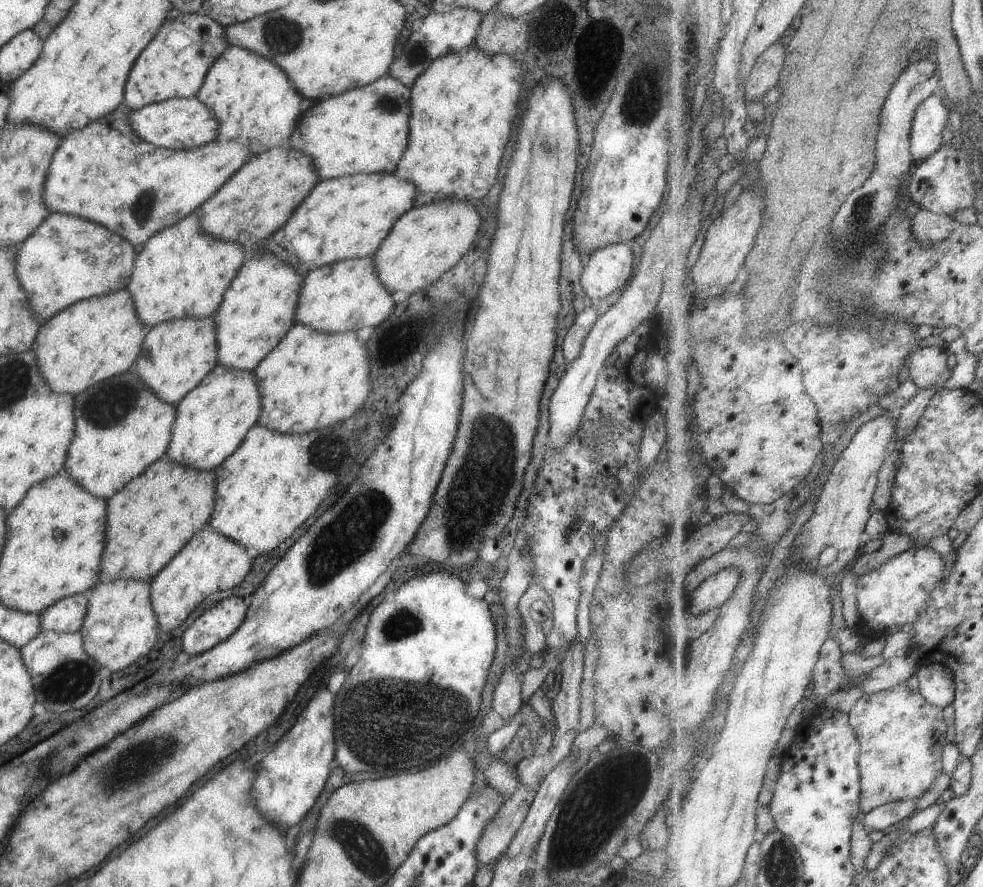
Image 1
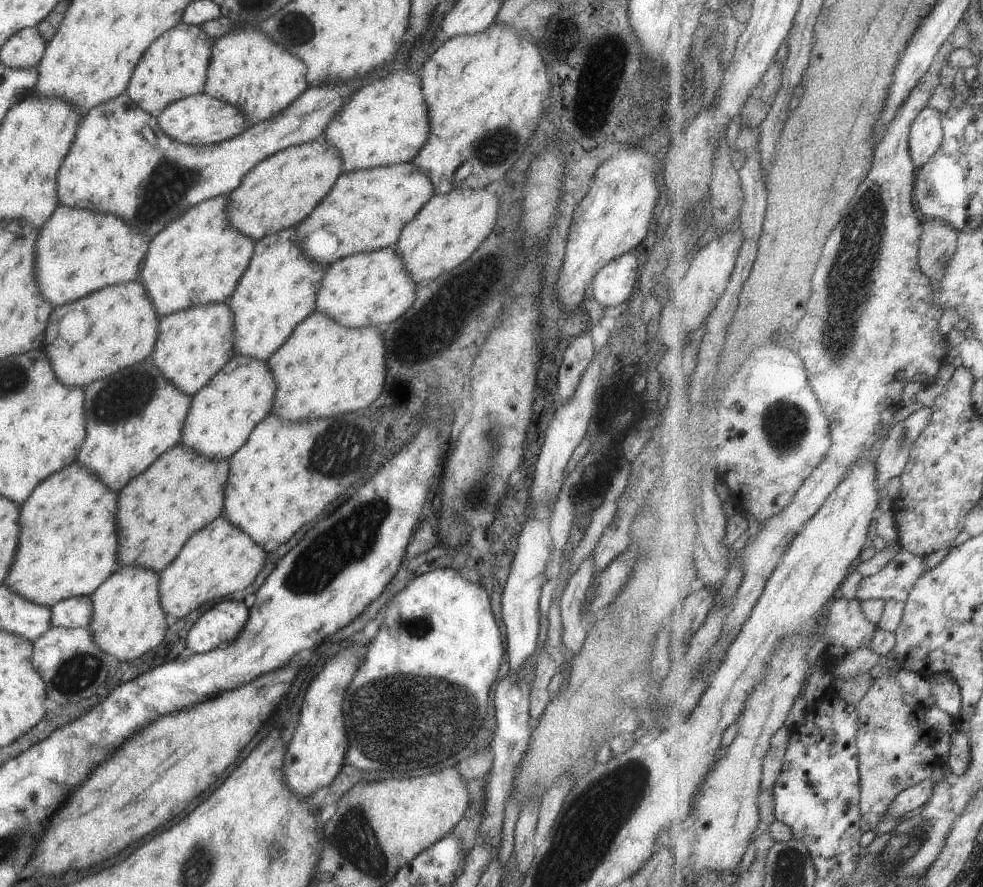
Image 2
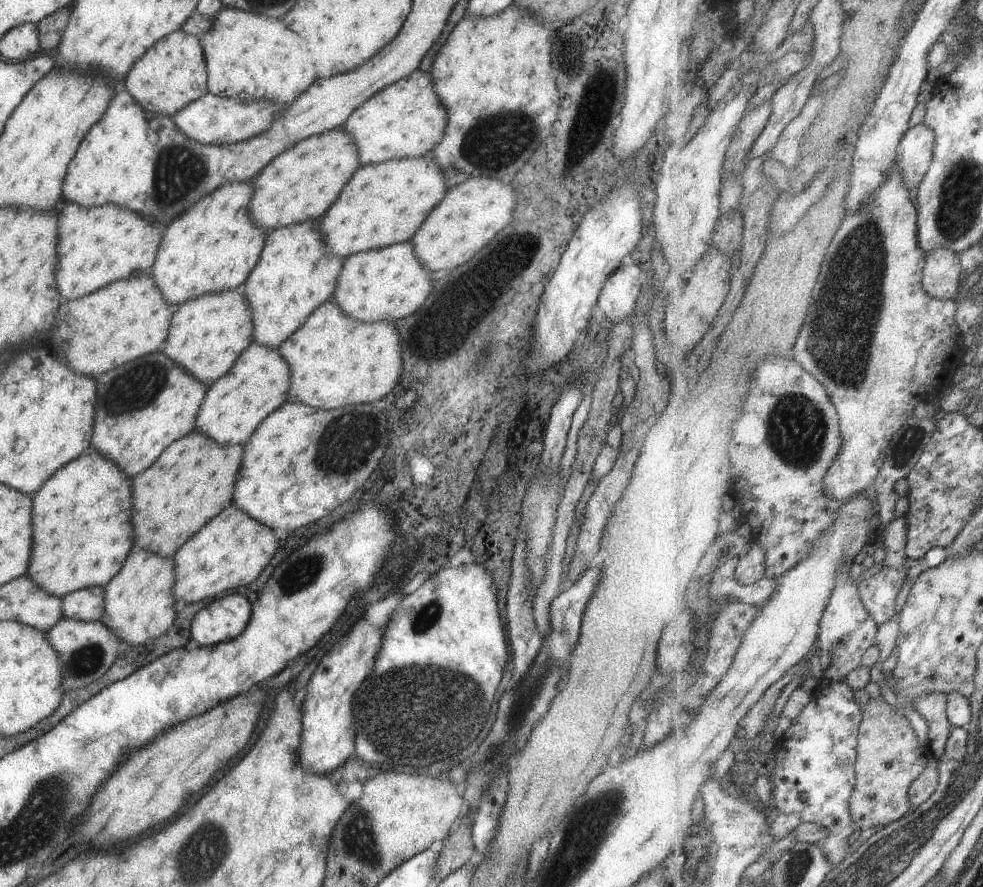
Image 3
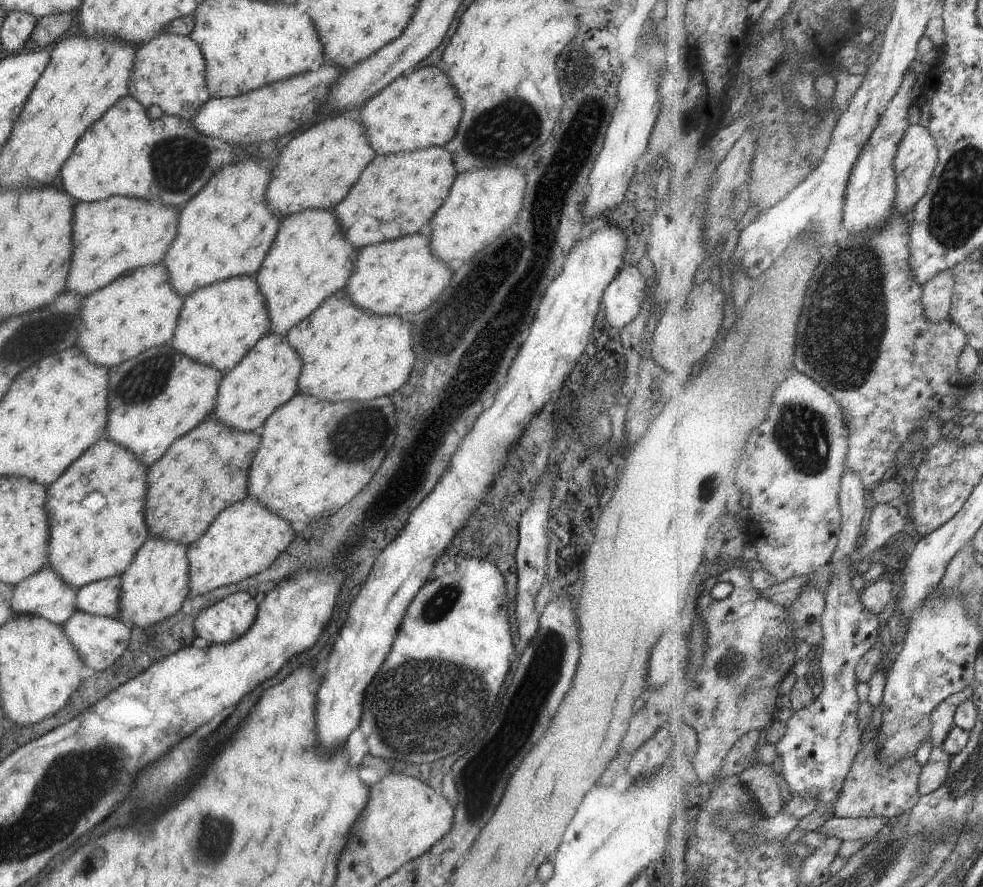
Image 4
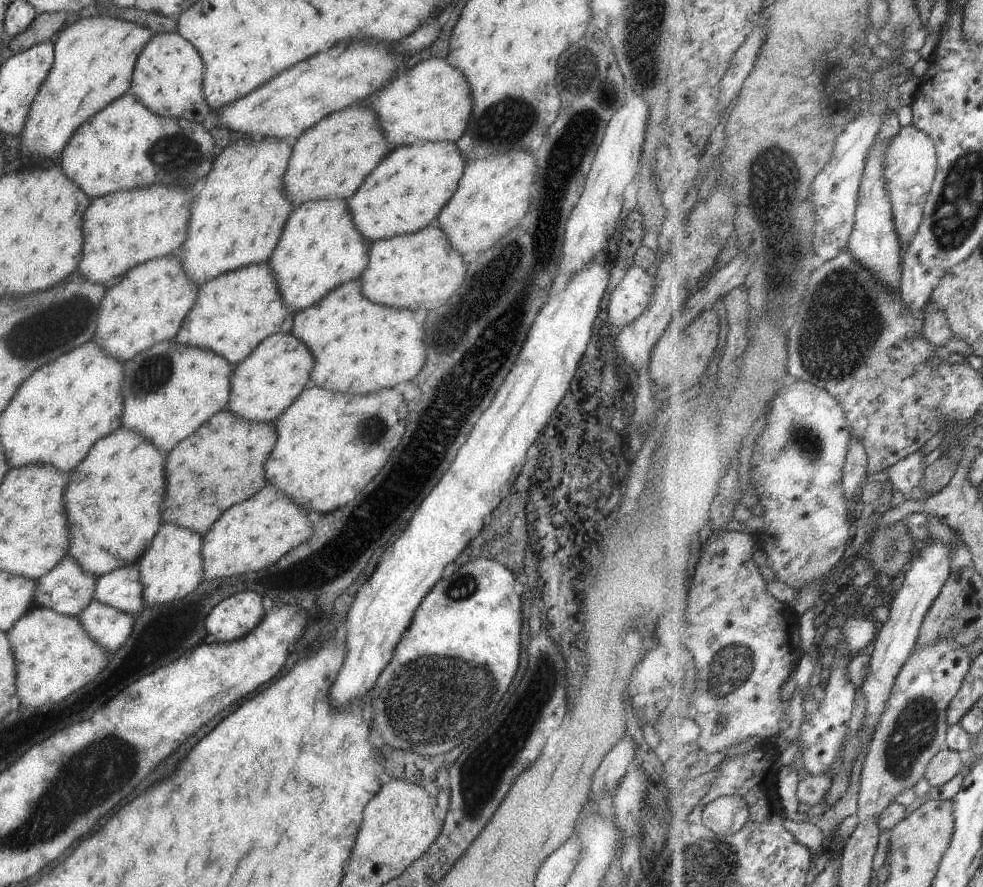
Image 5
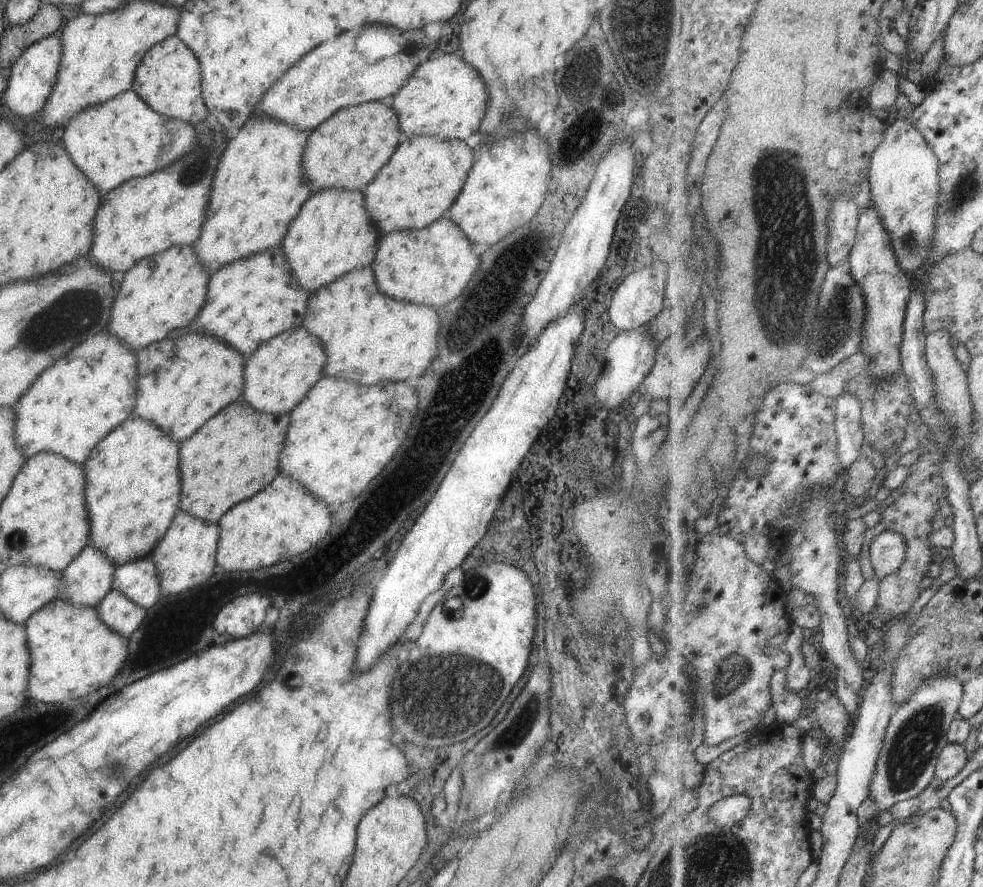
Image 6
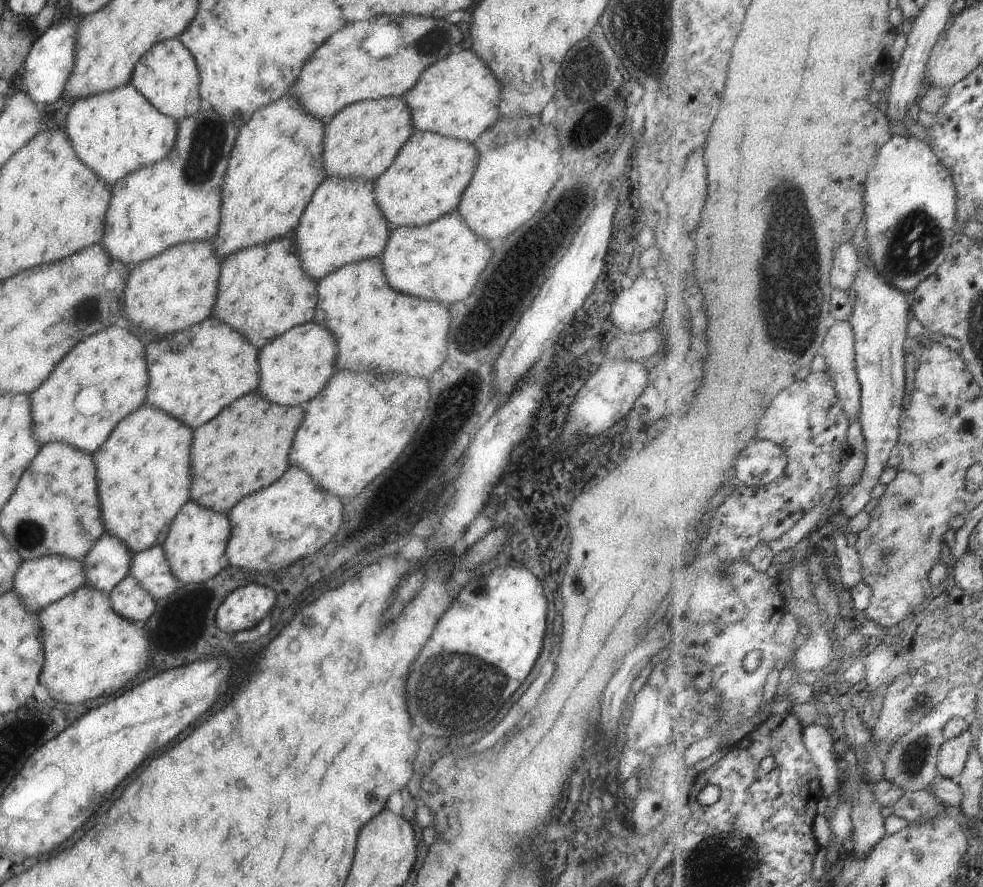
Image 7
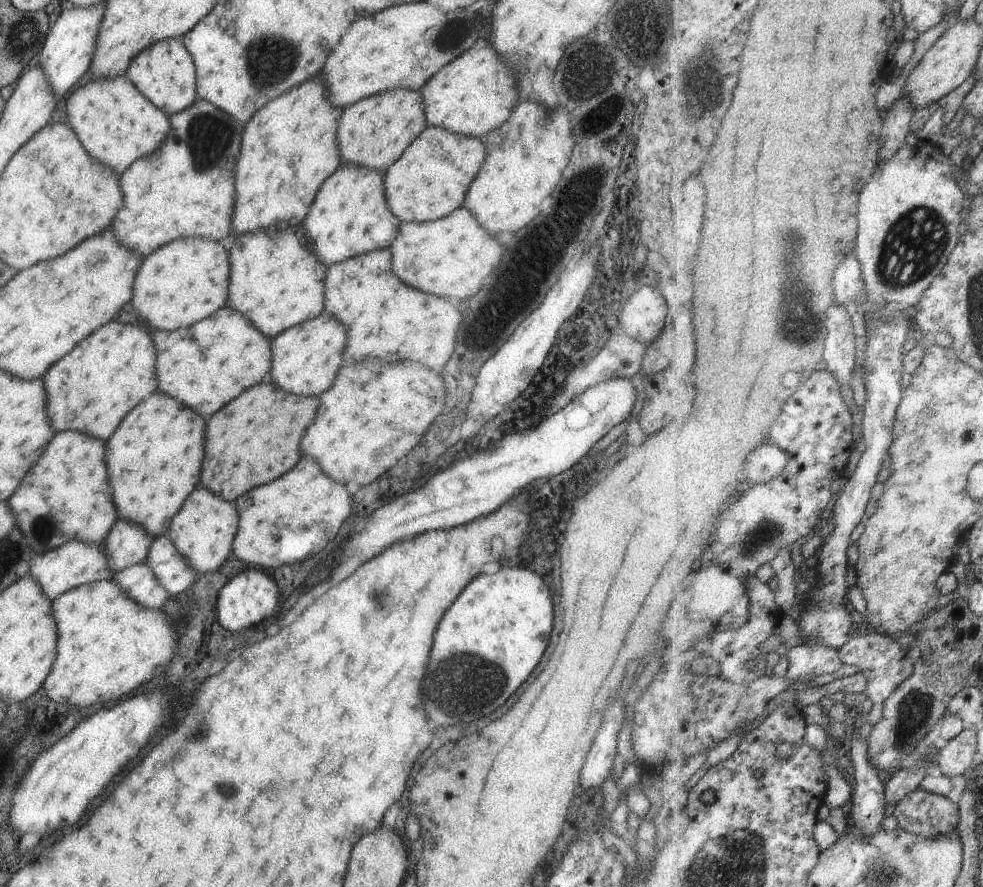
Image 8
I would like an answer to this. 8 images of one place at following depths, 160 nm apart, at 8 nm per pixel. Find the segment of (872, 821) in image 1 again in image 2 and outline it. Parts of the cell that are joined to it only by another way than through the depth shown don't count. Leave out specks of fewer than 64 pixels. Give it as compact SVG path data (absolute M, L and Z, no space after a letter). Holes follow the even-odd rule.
M929 779L900 793L889 806L886 817L904 819L905 816L910 816L924 808L933 797L934 786L933 780Z

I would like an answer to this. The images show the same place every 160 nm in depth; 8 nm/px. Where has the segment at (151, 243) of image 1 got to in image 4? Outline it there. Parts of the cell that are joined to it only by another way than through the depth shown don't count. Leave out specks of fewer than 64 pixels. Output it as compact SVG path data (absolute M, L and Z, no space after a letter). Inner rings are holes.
M252 152L234 164L219 167L211 175L209 182L179 208L175 238L161 260L168 270L168 282L177 294L185 297L191 291L212 282L257 272L281 219L269 210L264 197L271 178L270 170L271 168L260 166L257 154Z

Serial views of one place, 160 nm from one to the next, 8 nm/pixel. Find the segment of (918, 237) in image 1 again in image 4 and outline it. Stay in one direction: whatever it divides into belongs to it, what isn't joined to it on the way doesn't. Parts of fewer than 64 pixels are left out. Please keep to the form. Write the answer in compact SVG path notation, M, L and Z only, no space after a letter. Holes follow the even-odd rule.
M953 269L939 272L933 280L922 286L923 305L926 308L926 314L931 318L931 322L941 322L950 317L952 308L952 297L955 292L955 280L953 279Z

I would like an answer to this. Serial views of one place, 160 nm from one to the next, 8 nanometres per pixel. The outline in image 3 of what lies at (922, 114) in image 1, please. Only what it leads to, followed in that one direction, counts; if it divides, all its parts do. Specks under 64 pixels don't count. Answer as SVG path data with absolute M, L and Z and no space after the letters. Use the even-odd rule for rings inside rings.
M920 124L910 128L902 139L902 145L898 147L899 168L903 172L905 184L913 193L921 185L923 178L926 178L934 162L935 142L935 132L930 127Z

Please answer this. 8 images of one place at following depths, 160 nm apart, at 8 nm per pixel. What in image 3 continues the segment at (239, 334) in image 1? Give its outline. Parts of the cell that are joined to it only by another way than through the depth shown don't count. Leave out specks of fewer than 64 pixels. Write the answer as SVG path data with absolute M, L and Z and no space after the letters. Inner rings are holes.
M297 222L268 231L263 249L240 289L251 312L251 343L278 347L287 336L331 297L343 257L327 250L321 242L318 222Z

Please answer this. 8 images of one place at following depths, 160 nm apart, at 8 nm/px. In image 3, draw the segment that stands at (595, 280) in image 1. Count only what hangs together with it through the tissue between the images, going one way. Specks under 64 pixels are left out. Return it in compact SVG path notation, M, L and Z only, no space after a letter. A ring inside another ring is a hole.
M625 258L611 274L605 278L601 291L597 296L596 306L605 314L611 323L618 323L626 317L630 317L634 303L641 295L641 277L644 273L639 270L629 258Z

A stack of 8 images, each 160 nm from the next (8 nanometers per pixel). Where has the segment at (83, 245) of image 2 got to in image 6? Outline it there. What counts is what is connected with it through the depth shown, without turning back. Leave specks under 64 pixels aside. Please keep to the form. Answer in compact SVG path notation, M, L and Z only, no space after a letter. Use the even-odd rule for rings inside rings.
M205 120L192 127L196 132L196 143L182 157L154 173L130 178L101 195L94 216L91 248L86 254L92 265L124 273L142 258L159 254L172 246L192 245L199 238L201 225L206 219L211 181L228 135L224 127L213 131Z

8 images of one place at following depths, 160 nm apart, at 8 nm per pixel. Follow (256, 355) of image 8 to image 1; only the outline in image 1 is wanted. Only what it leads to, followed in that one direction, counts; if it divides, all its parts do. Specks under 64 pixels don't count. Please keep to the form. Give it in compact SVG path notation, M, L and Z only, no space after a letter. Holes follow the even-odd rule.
M133 370L133 372L125 372L125 374L115 374L115 376L111 376L111 378L103 380L103 382L97 382L97 384L85 388L83 392L79 392L79 394L75 396L73 410L75 410L74 435L71 444L66 448L66 459L64 462L65 470L62 470L62 472L67 473L76 483L79 483L79 486L83 486L89 494L95 494L97 498L109 498L111 494L115 494L115 490L119 490L119 486L125 486L133 476L141 474L155 458L159 458L159 456L165 452L165 448L167 448L170 439L170 426L173 424L176 415L175 406L157 398L147 386L144 385L142 378L135 370Z

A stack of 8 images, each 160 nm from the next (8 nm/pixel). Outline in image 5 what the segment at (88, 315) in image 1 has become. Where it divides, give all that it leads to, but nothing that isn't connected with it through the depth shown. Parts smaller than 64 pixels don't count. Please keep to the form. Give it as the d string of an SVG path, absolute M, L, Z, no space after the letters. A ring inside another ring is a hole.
M175 253L137 264L105 290L91 340L119 362L133 358L156 343L172 340L193 306L197 290L198 286L188 279Z

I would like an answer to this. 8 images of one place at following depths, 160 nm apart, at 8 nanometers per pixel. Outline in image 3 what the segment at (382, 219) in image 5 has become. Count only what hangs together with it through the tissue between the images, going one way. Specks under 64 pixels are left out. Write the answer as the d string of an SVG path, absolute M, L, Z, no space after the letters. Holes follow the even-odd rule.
M427 154L417 158L393 159L359 166L351 174L351 180L337 194L333 204L327 208L327 212L323 212L320 217L321 222L317 224L319 234L331 238L331 246L335 244L335 248L339 248L331 252L343 258L360 251L385 247L393 242L409 241L429 212L443 199L446 190L442 171Z

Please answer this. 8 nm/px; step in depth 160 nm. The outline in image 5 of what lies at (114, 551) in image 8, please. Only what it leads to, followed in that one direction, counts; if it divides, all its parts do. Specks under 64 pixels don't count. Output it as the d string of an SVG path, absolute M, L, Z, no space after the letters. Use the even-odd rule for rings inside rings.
M66 555L35 580L32 606L77 617L91 601L95 580L95 576L81 572L79 564Z

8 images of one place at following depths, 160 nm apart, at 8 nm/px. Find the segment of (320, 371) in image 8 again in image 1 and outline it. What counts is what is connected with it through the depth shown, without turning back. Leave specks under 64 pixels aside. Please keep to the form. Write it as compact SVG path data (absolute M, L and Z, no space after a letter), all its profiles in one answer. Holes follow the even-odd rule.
M215 365L175 405L176 415L170 426L167 458L195 470L217 468L239 446L245 432L260 418L260 392L254 374Z

